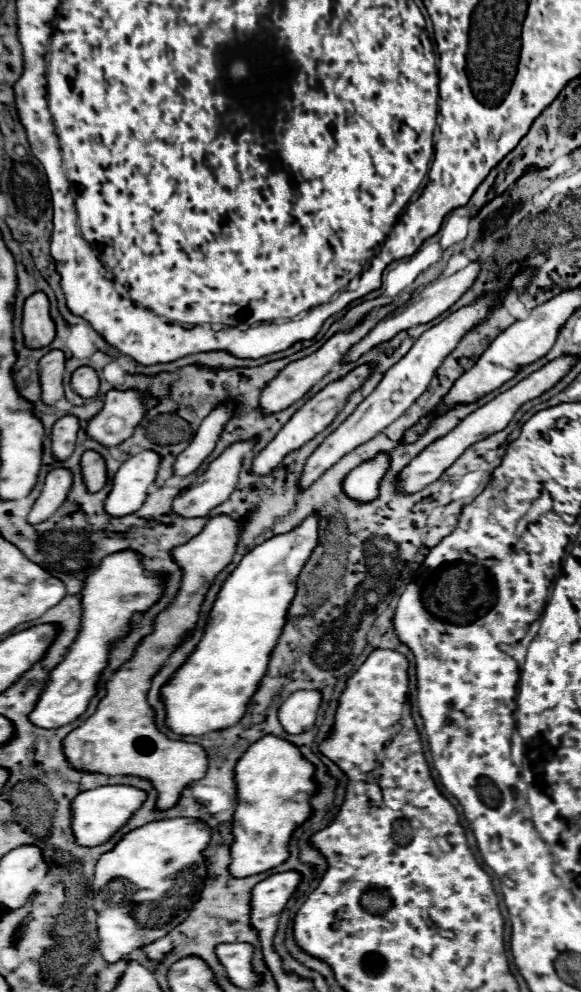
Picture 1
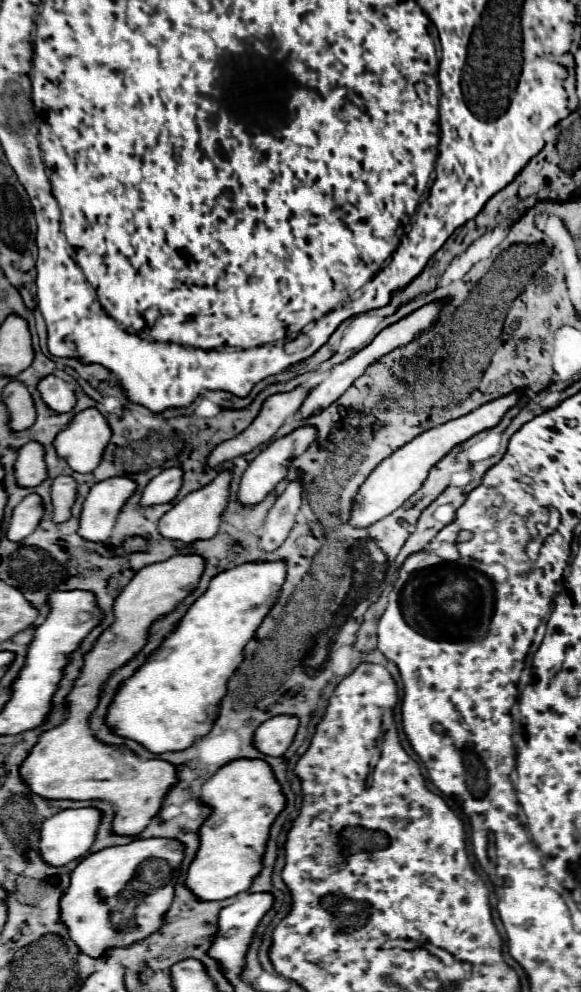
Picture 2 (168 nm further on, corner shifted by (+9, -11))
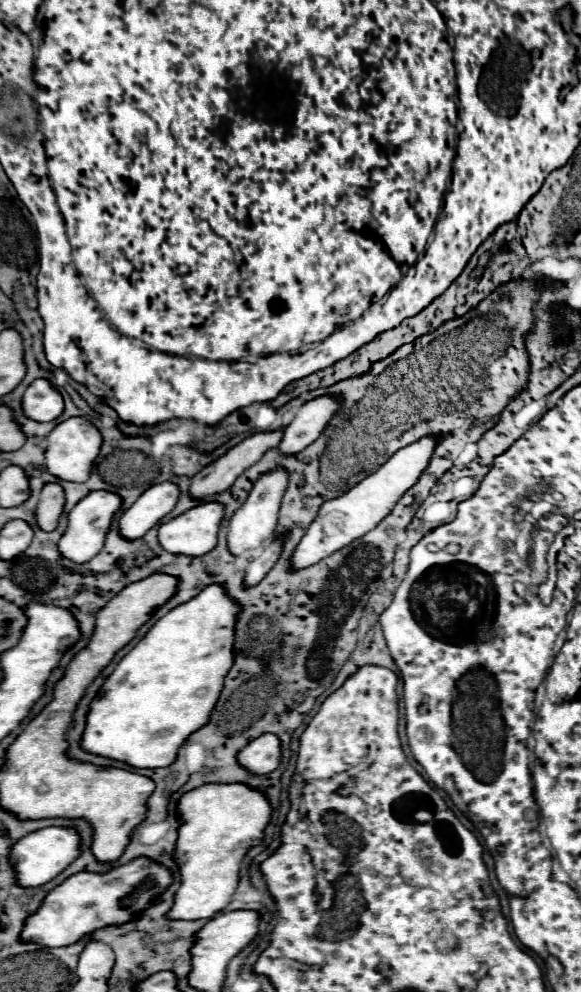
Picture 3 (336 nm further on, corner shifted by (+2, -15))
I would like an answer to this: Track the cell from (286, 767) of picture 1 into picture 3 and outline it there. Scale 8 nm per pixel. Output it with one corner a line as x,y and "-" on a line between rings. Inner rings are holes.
212,783
202,785
194,791
184,793
178,799
176,805
176,817
178,817
178,839
174,847
172,859
178,865
180,873
180,887
174,893
174,905
166,913
168,921
196,921
196,919
210,919
218,911
228,909
232,895
238,887
238,875
240,875
240,861
248,853
250,847
258,845
262,841
262,831
268,825
272,815
272,807
268,799
260,793
250,789
242,783

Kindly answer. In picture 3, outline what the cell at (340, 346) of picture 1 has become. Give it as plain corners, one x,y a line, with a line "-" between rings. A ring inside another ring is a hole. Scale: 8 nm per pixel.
282,431
272,433
256,433
236,447
232,447
224,457
216,459
214,463
206,465
200,473
196,473
190,481
188,495
190,499
202,501
206,497
218,495
234,485
234,481
250,467
254,465
268,449
278,445
278,439
282,439

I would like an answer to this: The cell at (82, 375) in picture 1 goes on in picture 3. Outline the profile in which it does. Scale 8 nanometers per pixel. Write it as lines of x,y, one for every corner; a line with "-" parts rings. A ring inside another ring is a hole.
36,379
22,397
22,411
32,421
54,421
64,411
64,401
50,381

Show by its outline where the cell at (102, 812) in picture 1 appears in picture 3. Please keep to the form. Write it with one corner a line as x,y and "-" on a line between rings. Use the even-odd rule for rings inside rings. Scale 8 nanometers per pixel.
46,827
40,831
34,831
20,841
16,841
10,849
10,865
14,869
16,885
20,887
40,887
54,879
62,869
66,869
76,857
78,857
78,845
80,837
74,829
64,829
64,827

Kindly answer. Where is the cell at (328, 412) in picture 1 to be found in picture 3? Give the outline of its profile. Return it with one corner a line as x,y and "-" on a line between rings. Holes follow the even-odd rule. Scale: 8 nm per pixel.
274,469
266,475
262,475
262,479
258,479
258,483
254,483
254,489
250,491
246,503
232,515
230,523
228,523
228,549
232,555
244,555
250,549
256,549
262,541
266,541
276,525
278,525
278,511
280,511
280,501
282,495
288,487
288,479
286,479
286,471
282,469

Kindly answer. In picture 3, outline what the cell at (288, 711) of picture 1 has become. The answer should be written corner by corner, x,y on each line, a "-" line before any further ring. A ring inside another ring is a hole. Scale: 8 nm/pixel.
260,735
258,739
250,741
238,755
240,767
250,771
252,775
266,775
274,771
280,763
280,743
274,735

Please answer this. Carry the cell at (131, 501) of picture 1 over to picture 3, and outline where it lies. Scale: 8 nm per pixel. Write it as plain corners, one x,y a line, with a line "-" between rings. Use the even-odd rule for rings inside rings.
92,491
90,495
80,499
76,507
68,513
68,527
58,541
60,555
74,563
86,563
94,555
98,555
98,551
102,551
102,543
110,529
112,515
120,509
120,505
122,505
122,499
110,491

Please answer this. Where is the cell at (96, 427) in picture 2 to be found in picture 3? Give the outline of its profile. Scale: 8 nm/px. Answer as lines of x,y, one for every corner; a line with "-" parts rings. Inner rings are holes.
70,417
62,423
58,423
46,437
48,449
46,449
46,471
62,481
74,481
82,483
90,477
90,467
94,459
98,457
100,445
102,445
102,435
100,431
86,421
84,417

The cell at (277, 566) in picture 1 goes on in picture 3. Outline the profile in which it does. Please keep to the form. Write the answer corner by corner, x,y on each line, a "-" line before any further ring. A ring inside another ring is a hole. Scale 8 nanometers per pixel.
208,585
196,597
158,619
138,645
120,659
90,703
80,747
136,769
158,769
174,763
186,737
208,723
210,711
222,691
222,681
234,663
234,615
238,615
238,607
222,591
222,585

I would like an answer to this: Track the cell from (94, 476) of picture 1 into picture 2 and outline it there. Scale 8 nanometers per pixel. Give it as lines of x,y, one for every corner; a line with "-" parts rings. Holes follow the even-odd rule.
61,475
53,479
51,495
53,495
53,521
63,523
71,519
71,509
77,499
77,481
71,475

